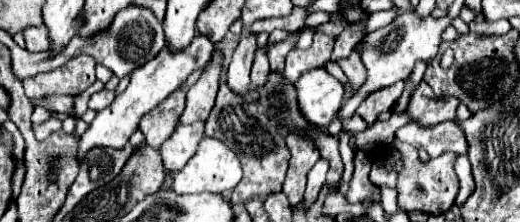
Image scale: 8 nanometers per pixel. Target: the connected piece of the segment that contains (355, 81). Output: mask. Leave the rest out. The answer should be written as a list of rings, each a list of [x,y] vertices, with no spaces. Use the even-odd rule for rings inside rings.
[[[358,46],[352,50],[352,54],[348,58],[340,58],[338,64],[350,80],[350,88],[345,88],[342,101],[342,106],[344,106],[345,102],[349,100],[349,91],[357,91],[362,86],[362,82],[366,80],[366,66],[362,66],[362,56],[358,54]]]

